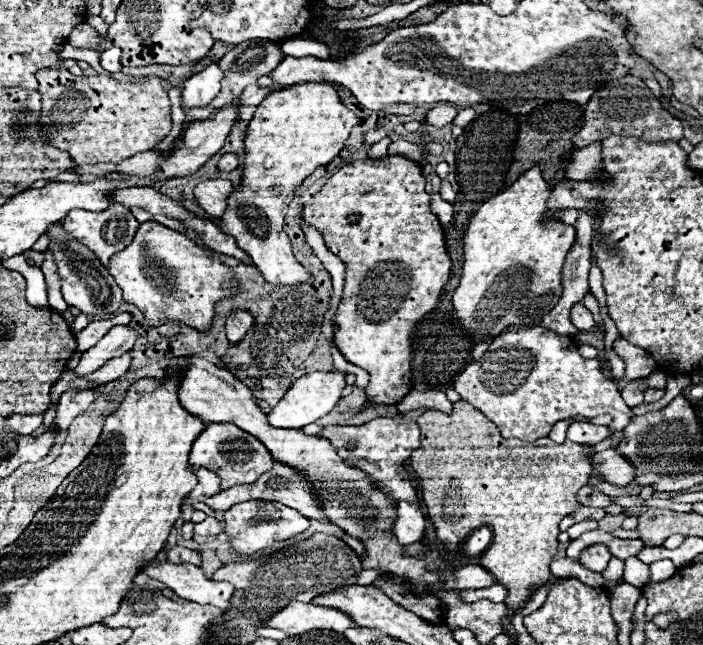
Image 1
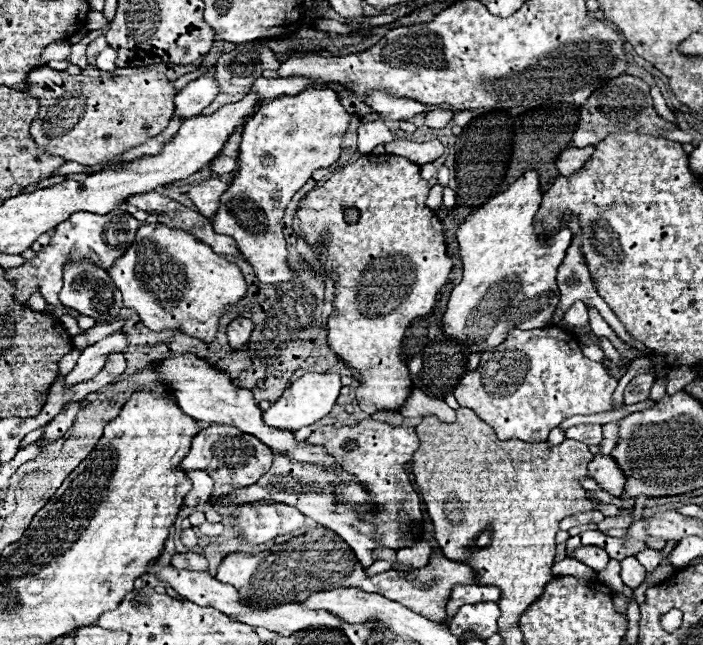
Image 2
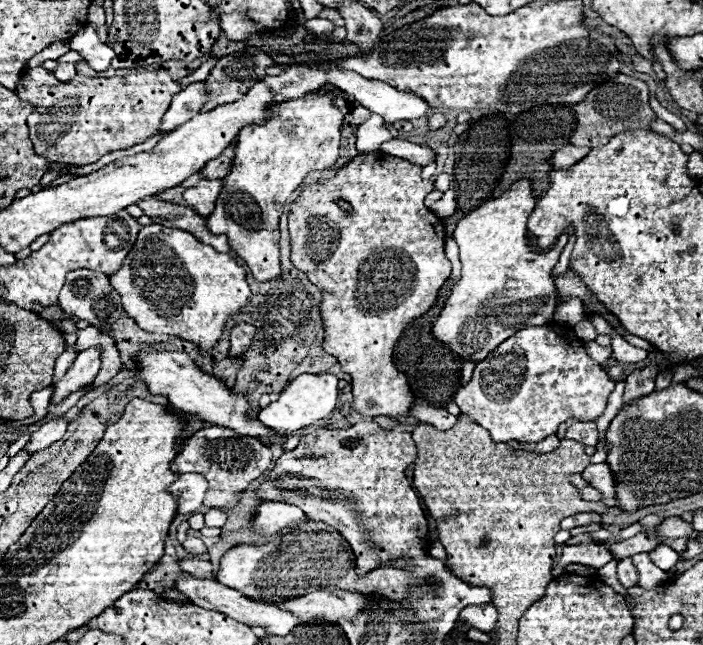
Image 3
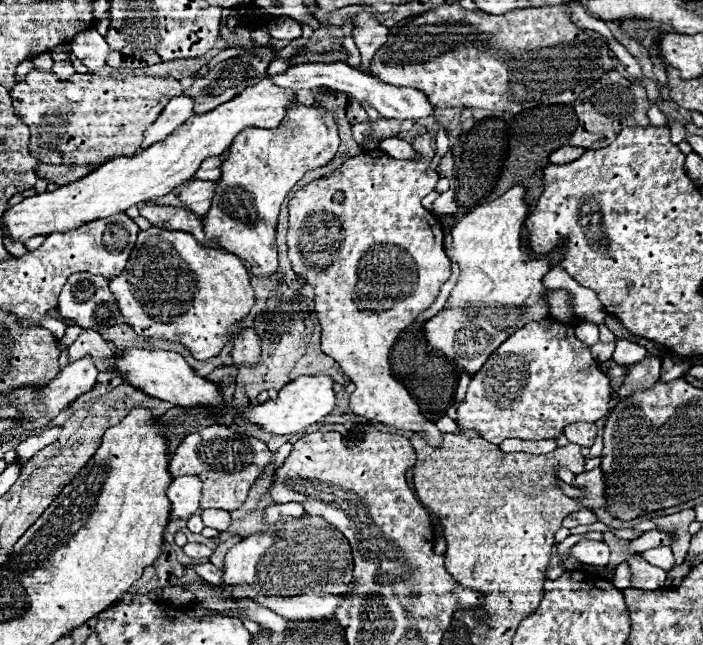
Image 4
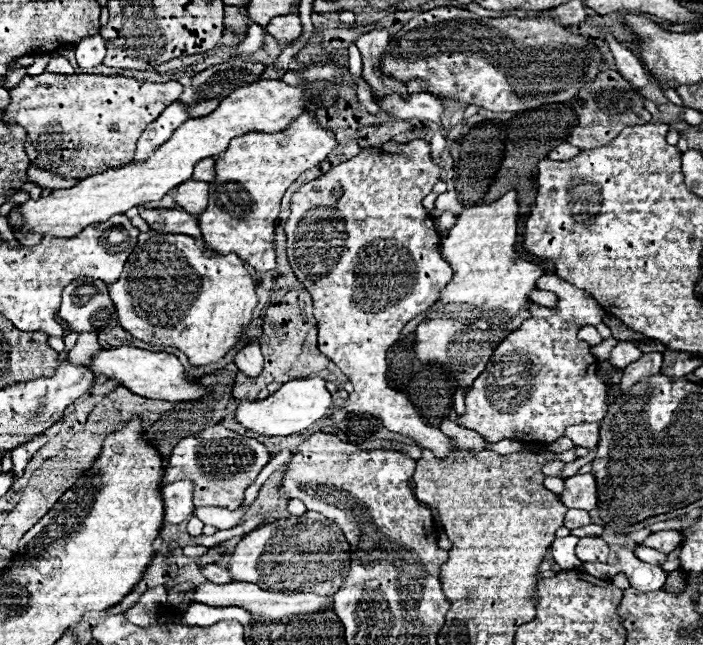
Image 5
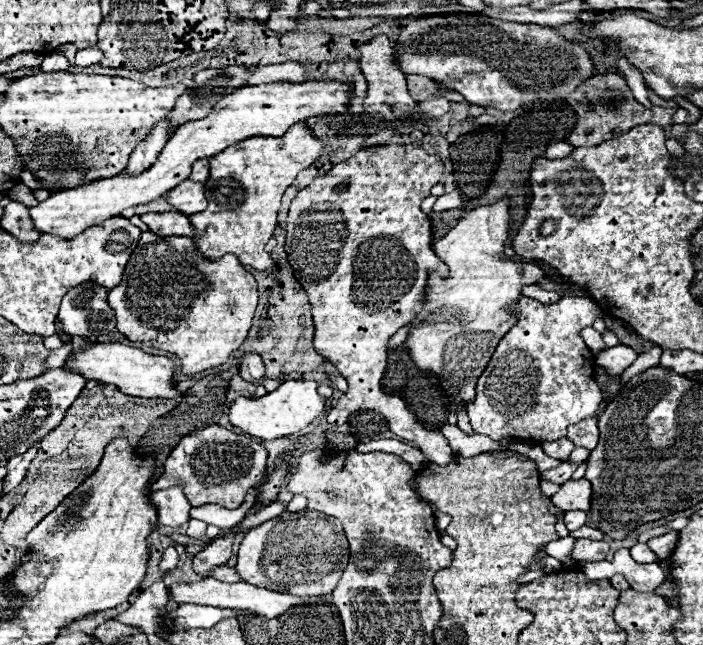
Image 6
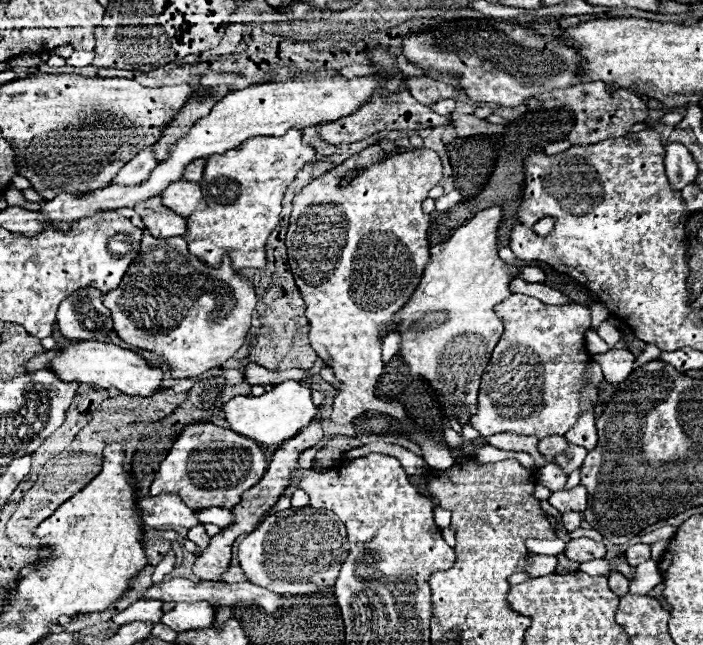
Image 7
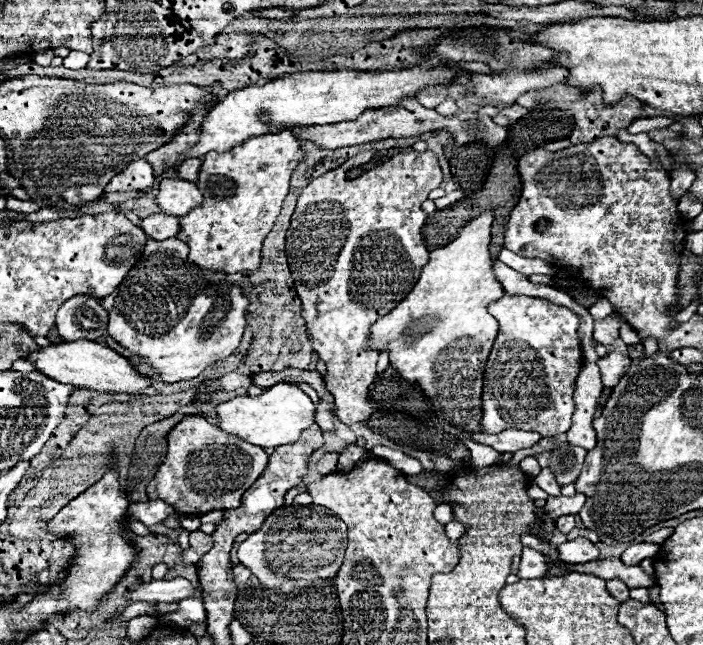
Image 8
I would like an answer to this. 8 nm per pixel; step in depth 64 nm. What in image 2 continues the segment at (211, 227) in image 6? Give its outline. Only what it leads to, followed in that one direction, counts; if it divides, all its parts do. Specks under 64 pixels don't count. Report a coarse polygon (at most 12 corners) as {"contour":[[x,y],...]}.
{"contour":[[334,90],[264,102],[212,220],[260,282],[290,282],[282,216],[332,166]]}

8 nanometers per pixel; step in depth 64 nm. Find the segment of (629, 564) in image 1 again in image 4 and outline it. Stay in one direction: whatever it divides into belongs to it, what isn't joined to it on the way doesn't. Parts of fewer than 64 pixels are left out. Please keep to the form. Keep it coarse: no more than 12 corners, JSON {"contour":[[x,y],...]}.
{"contour":[[628,562],[616,566],[614,586],[630,588]]}

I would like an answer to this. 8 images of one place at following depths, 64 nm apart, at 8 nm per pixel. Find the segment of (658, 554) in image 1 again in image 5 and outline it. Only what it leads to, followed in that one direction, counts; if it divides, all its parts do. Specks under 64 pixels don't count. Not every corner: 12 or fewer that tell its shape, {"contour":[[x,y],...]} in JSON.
{"contour":[[624,550],[618,570],[640,592],[660,590],[666,572]]}

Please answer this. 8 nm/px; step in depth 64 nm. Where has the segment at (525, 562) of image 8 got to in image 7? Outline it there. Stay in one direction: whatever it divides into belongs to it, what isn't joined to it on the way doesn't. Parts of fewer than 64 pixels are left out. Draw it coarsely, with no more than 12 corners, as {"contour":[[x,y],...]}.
{"contour":[[530,554],[526,572],[530,576],[552,574],[556,556]]}

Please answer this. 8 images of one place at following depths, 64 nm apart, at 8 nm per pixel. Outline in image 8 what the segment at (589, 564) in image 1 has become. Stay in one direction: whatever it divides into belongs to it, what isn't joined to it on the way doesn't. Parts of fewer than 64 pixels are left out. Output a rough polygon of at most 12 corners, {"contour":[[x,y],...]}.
{"contour":[[588,538],[558,546],[566,564],[586,564],[600,558],[600,548]]}

